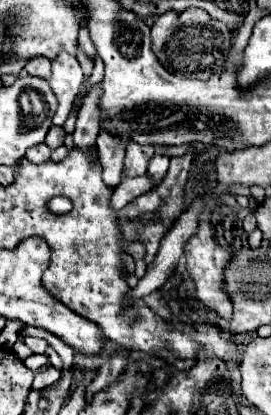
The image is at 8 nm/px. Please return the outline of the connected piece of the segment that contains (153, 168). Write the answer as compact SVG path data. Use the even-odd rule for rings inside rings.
M153 155L153 159L149 159L147 173L155 179L155 185L163 179L163 175L167 173L167 167L169 167L169 157L167 155Z

